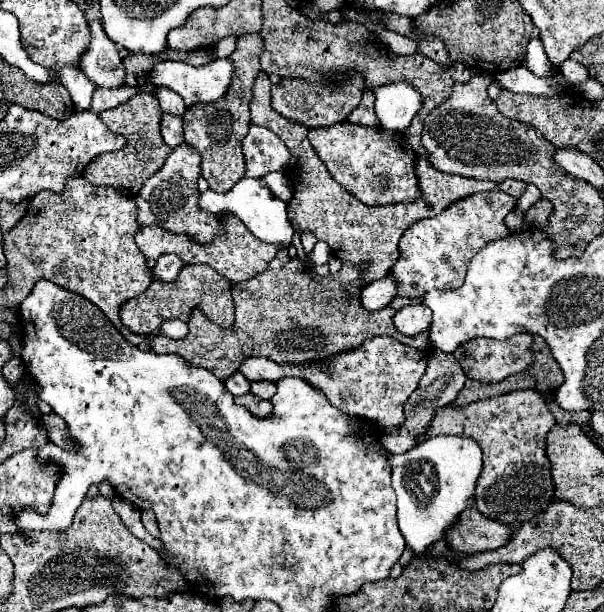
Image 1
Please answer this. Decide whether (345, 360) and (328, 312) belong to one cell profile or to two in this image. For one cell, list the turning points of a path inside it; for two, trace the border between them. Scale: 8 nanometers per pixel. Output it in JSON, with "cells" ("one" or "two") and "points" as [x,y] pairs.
{"cells":"two","points":[[289,363],[302,364],[323,361],[325,358],[333,357],[340,351],[357,349],[365,340],[378,335],[389,335],[396,339]]}

